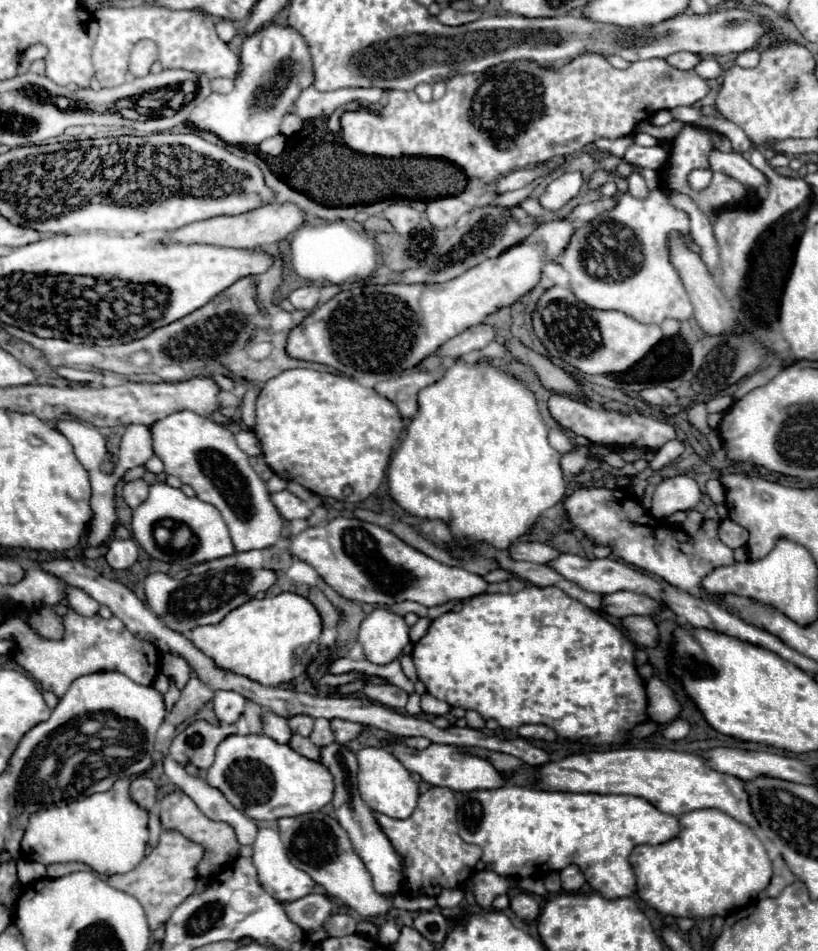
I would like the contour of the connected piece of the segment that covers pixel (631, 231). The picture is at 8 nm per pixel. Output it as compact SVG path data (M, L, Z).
M660 188L650 190L642 200L630 196L628 192L618 194L614 200L614 208L604 210L594 220L576 226L576 232L562 256L558 256L558 264L570 274L570 290L578 296L578 300L590 304L590 308L620 310L642 324L662 324L666 318L690 320L694 310L688 292L682 288L682 280L678 280L678 272L674 272L674 266L670 264L670 236L674 232L682 236L690 234L690 216L672 206Z

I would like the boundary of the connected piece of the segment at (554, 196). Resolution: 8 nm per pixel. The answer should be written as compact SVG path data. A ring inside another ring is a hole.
M564 172L562 176L554 178L546 190L540 194L538 202L544 210L560 210L566 202L570 202L582 186L582 174L580 172Z

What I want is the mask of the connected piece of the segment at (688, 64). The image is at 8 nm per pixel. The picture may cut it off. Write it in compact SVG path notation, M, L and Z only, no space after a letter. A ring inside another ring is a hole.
M678 52L678 54L672 54L666 58L666 62L676 66L678 70L694 70L700 64L700 60L702 58L698 54L692 54L692 52Z

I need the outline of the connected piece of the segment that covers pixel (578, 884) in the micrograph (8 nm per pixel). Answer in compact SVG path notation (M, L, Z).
M568 866L560 872L562 876L562 890L564 892L578 892L582 888L582 884L586 882L584 880L584 874L580 872L578 866Z

